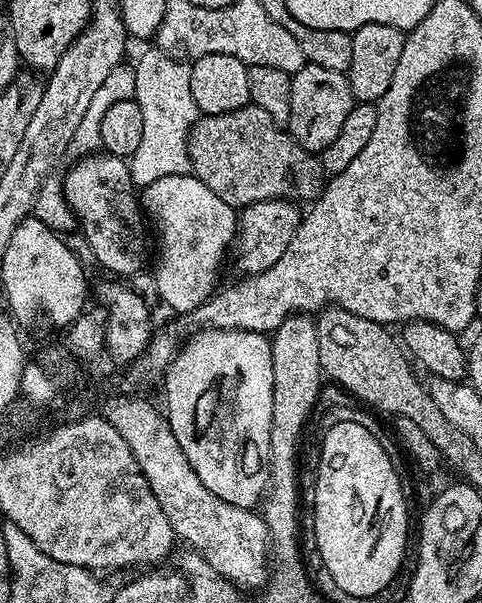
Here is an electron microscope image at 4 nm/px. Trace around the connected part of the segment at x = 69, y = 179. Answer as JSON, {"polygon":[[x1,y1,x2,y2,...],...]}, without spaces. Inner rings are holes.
{"polygon":[[107,153,86,154,75,161,77,163,69,169,68,176,63,176,62,179,64,197,77,217,79,230,90,245,92,259,100,262,112,274,109,275,112,277,138,274,147,263,149,266,150,251,148,255,148,231,144,228,146,215,138,198,138,188,132,182,131,166,121,156]]}

